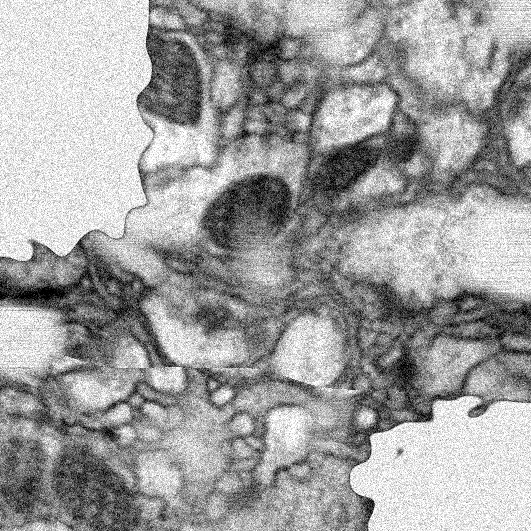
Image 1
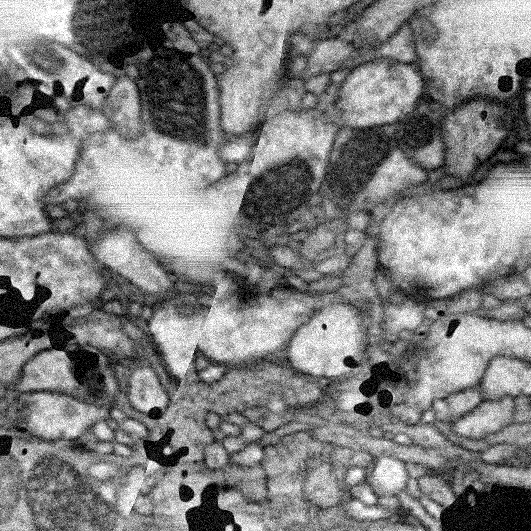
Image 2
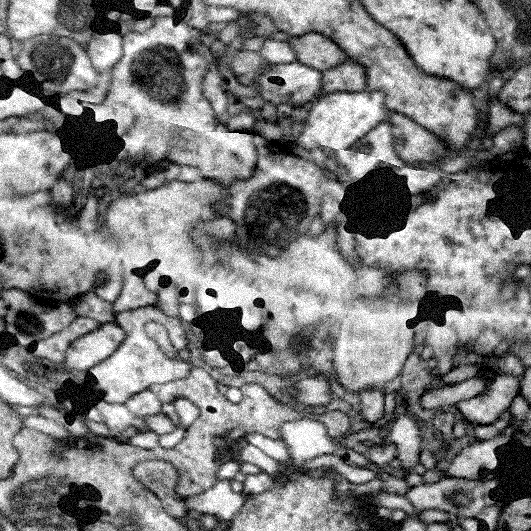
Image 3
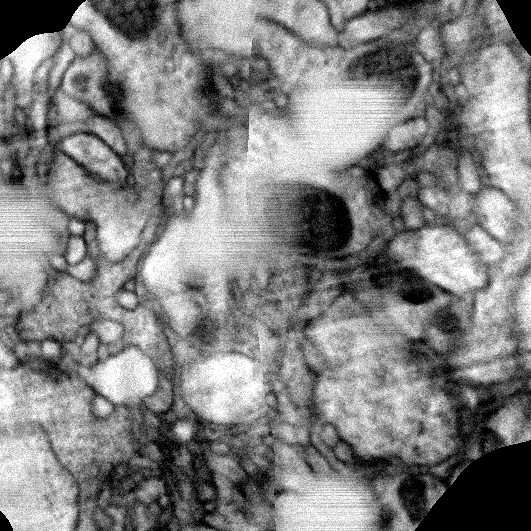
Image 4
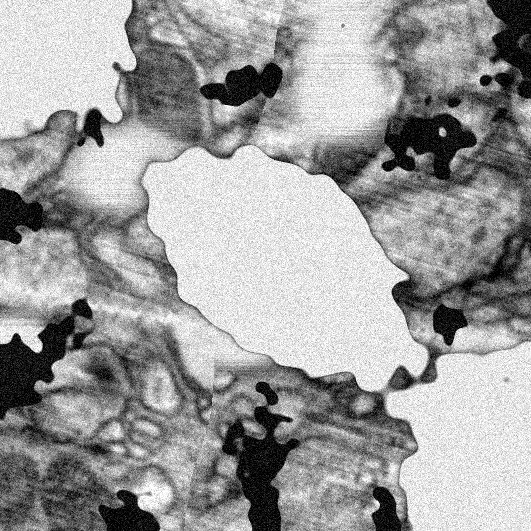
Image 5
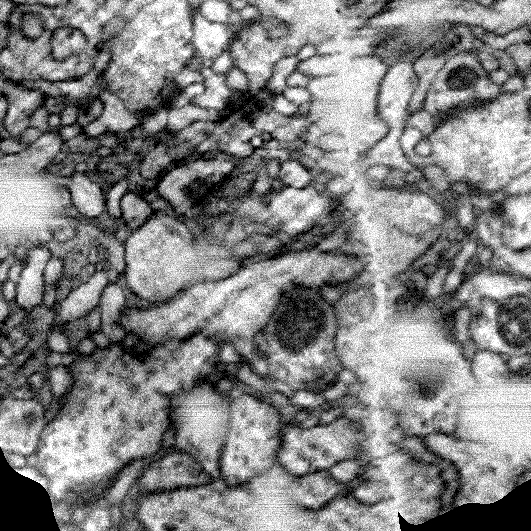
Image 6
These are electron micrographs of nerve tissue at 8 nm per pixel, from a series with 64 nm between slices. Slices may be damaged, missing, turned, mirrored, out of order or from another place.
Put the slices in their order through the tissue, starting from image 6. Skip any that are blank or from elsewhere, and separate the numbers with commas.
6, 3, 4, 1, 5, 2

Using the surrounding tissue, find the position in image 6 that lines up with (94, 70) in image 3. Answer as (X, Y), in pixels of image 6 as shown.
(484, 342)

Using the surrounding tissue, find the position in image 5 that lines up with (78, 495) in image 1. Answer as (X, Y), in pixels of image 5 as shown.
(69, 512)

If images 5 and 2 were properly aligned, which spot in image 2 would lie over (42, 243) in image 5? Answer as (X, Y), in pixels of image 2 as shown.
(53, 250)

